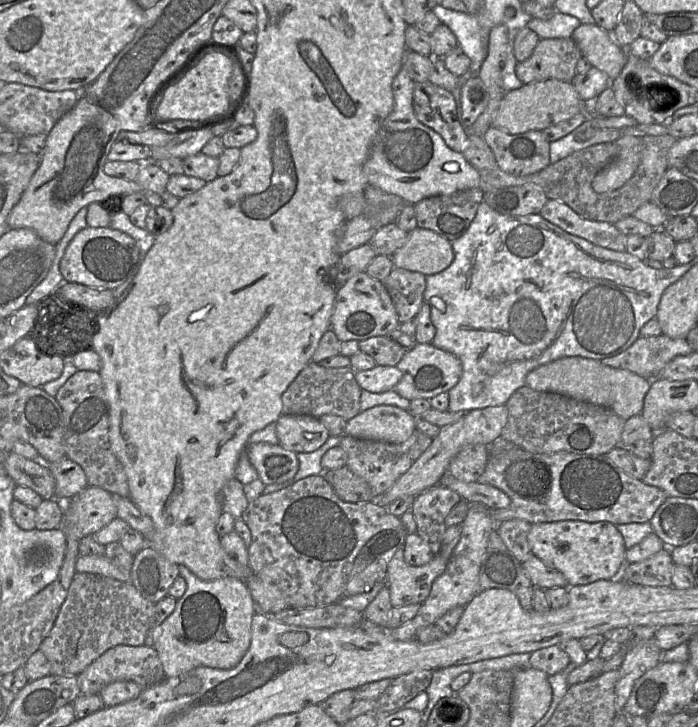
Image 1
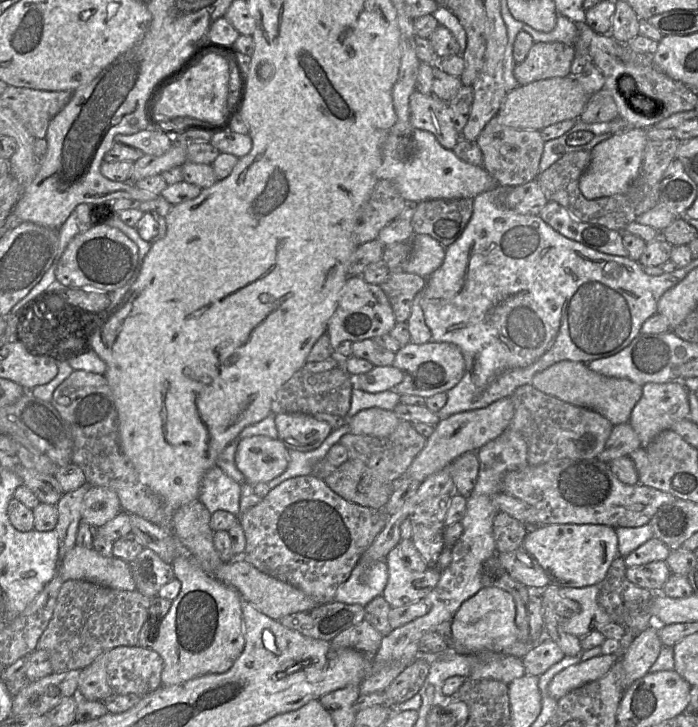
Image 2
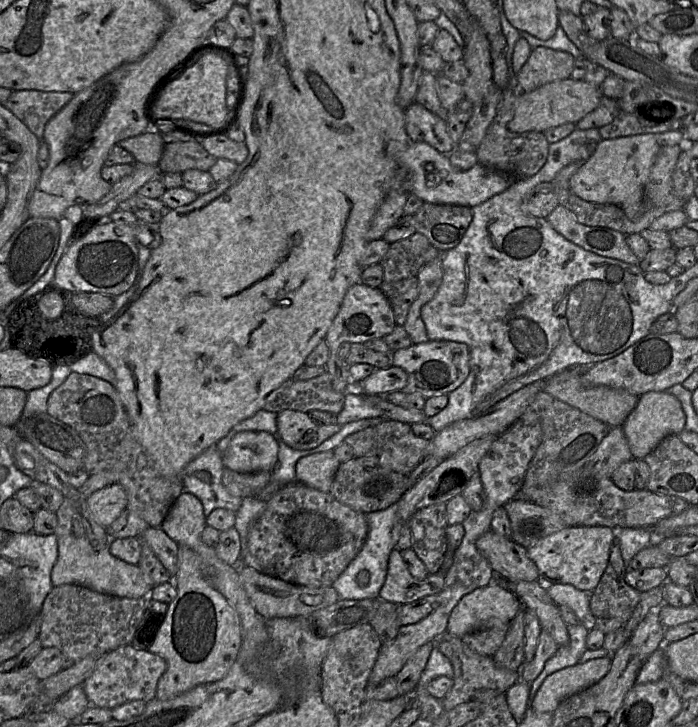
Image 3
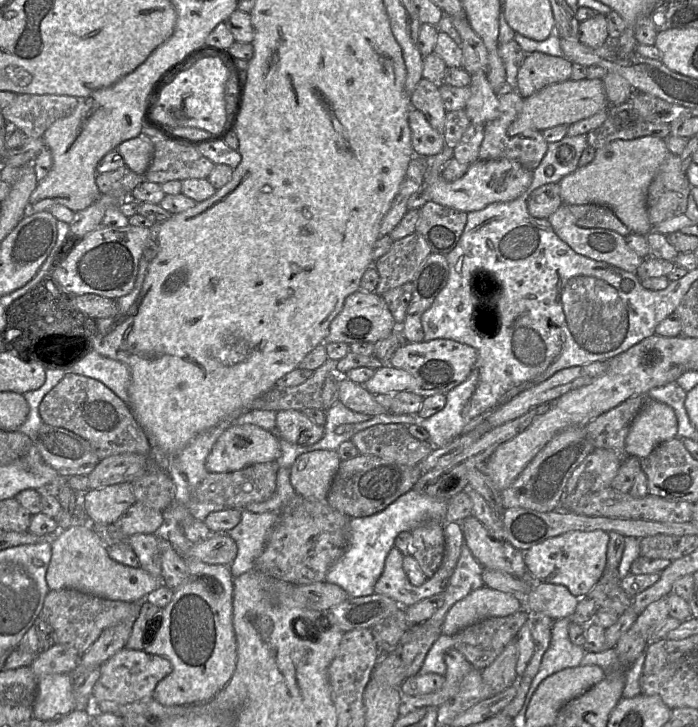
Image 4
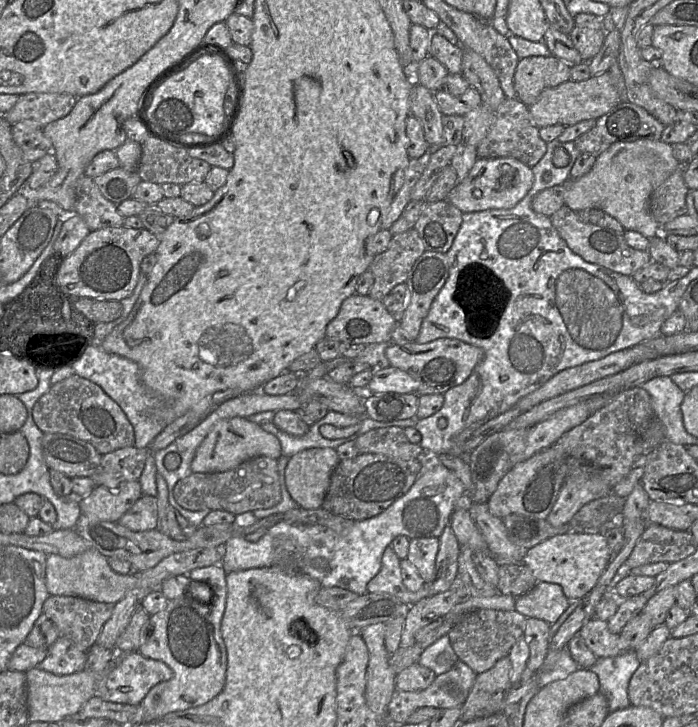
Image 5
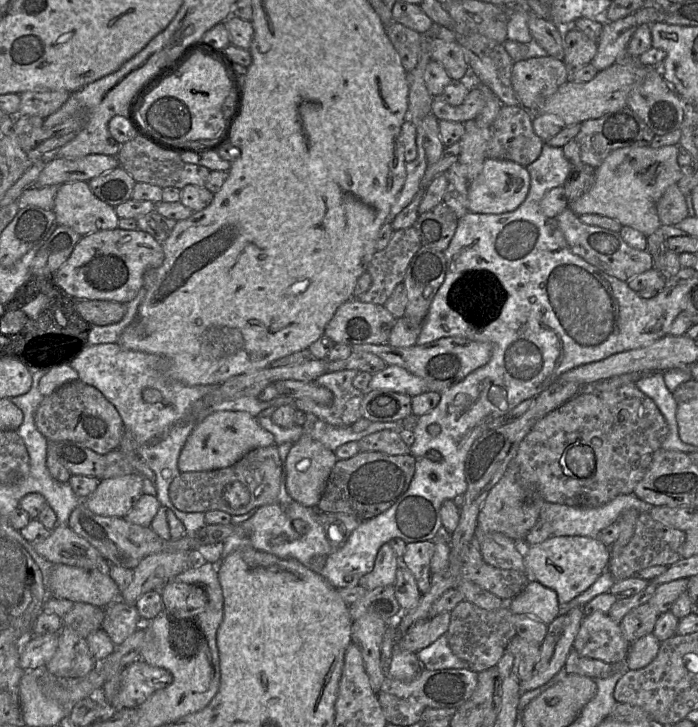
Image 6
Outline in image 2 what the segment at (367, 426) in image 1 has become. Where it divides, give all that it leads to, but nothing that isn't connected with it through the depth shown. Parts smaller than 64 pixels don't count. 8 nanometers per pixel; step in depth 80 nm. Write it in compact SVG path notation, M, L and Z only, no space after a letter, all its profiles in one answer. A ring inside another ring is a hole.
M372 407L347 419L350 433L384 437L392 433L401 420L393 410Z

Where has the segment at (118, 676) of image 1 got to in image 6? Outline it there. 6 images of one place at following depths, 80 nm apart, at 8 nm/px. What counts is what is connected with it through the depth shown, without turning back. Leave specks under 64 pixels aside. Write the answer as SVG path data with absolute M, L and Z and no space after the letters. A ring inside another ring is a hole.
M139 659L121 671L121 687L114 699L117 709L136 709L155 691L172 682L172 674Z

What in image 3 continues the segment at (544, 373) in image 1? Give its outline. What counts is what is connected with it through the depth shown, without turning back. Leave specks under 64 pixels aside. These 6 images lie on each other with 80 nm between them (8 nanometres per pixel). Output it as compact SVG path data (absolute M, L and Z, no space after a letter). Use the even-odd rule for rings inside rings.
M566 369L546 379L544 391L572 407L596 418L609 427L622 426L636 407L639 397L621 388L586 386L582 383L583 370Z

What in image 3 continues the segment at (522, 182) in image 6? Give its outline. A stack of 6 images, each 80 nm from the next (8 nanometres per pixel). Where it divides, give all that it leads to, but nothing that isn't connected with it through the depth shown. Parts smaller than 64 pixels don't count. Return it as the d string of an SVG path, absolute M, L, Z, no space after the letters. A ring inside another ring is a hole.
M409 142L398 157L399 167L407 168L412 175L412 194L424 202L477 206L494 195L508 189L517 179L511 174L489 169L479 163L466 171L456 170L449 156L442 154L424 142Z

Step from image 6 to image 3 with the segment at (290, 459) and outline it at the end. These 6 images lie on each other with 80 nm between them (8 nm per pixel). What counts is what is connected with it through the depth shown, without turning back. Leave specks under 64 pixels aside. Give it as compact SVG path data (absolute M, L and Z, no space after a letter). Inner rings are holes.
M333 451L301 457L295 467L296 481L322 492L329 492L340 463Z

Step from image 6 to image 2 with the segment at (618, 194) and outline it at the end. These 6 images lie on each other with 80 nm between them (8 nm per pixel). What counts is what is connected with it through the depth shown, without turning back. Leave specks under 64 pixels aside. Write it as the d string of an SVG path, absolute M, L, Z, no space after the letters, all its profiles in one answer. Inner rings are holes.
M633 128L597 144L591 150L590 164L579 179L582 195L588 200L594 200L625 192L640 173L648 141L646 130Z

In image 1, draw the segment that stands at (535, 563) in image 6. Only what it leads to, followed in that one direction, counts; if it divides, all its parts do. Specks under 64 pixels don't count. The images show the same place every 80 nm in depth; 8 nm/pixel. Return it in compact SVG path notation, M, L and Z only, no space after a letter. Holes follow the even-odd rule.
M566 520L532 524L527 541L535 557L565 576L568 587L611 580L626 564L623 536L610 522Z

